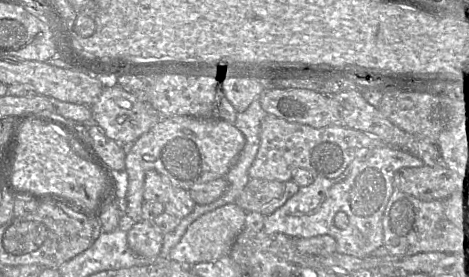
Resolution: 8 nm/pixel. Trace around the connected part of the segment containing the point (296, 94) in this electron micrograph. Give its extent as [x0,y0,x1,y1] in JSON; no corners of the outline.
[260,89,342,128]

